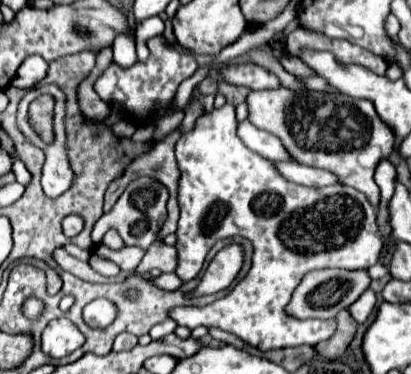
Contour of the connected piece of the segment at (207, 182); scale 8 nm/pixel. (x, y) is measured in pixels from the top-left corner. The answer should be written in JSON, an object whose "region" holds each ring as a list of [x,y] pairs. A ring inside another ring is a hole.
{"region":[[[198,102],[194,104],[188,104],[184,108],[184,120],[182,120],[182,130],[188,132],[184,134],[182,140],[178,140],[176,144],[176,160],[178,160],[178,170],[180,170],[180,182],[178,182],[178,204],[180,204],[180,220],[178,220],[178,232],[176,232],[176,250],[178,250],[178,268],[176,268],[176,274],[180,280],[192,280],[196,278],[196,274],[200,272],[202,268],[202,262],[208,254],[208,250],[218,242],[218,240],[224,240],[224,238],[234,238],[234,236],[240,236],[240,238],[246,238],[252,242],[252,266],[248,270],[248,274],[244,276],[244,282],[238,282],[234,286],[234,292],[230,292],[228,296],[224,296],[222,300],[216,300],[214,304],[208,304],[208,306],[178,306],[178,308],[172,308],[170,310],[170,318],[178,322],[178,326],[186,326],[190,330],[198,328],[198,326],[206,326],[206,328],[220,328],[220,330],[226,330],[234,336],[238,336],[240,340],[244,340],[246,344],[258,348],[258,350],[274,350],[274,348],[286,348],[286,346],[302,346],[302,344],[318,344],[322,340],[328,340],[334,330],[336,330],[336,320],[298,320],[298,318],[290,318],[286,312],[284,312],[284,306],[290,302],[290,296],[292,296],[292,290],[298,286],[298,282],[304,278],[306,272],[312,272],[312,270],[318,270],[318,268],[344,268],[344,270],[368,270],[370,266],[374,266],[378,262],[378,252],[382,250],[382,238],[378,238],[378,224],[376,224],[376,214],[374,214],[374,208],[372,204],[366,200],[366,196],[358,190],[352,190],[350,186],[344,186],[344,184],[334,184],[334,186],[324,186],[324,188],[306,188],[306,186],[300,186],[300,184],[292,184],[288,180],[284,180],[272,162],[268,162],[266,158],[254,154],[250,148],[244,146],[244,142],[238,138],[236,134],[236,116],[234,116],[234,106],[232,104],[224,104],[220,110],[212,110],[212,114],[202,114],[202,106]]]}

